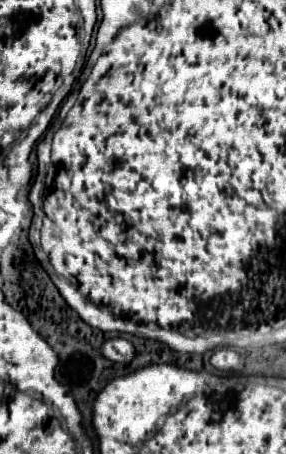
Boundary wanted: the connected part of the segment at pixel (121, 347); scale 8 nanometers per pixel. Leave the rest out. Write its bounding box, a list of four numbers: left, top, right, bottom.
[103,337,135,363]

